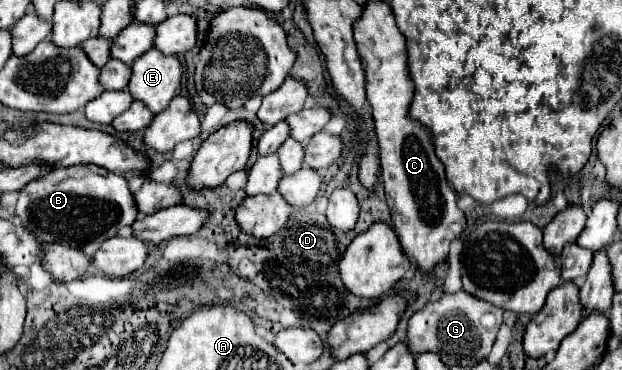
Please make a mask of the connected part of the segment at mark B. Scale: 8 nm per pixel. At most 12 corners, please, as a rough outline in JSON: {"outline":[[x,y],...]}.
{"outline":[[54,168],[30,182],[16,218],[76,248],[132,226],[126,176]]}

